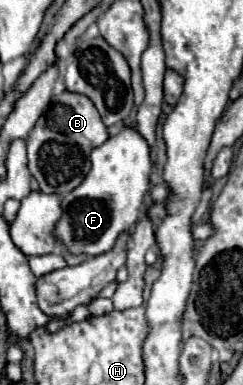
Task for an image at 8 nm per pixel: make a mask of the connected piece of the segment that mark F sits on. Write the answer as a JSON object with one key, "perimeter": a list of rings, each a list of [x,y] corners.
{"perimeter":[[[124,125],[116,135],[110,135],[104,145],[92,151],[92,169],[84,177],[84,181],[74,191],[70,191],[66,197],[62,197],[64,215],[56,225],[58,241],[62,241],[72,253],[88,253],[90,257],[110,251],[118,235],[124,229],[132,229],[132,225],[138,221],[138,205],[142,207],[144,197],[150,189],[152,167],[154,167],[154,161],[150,157],[150,145],[134,127]]]}

